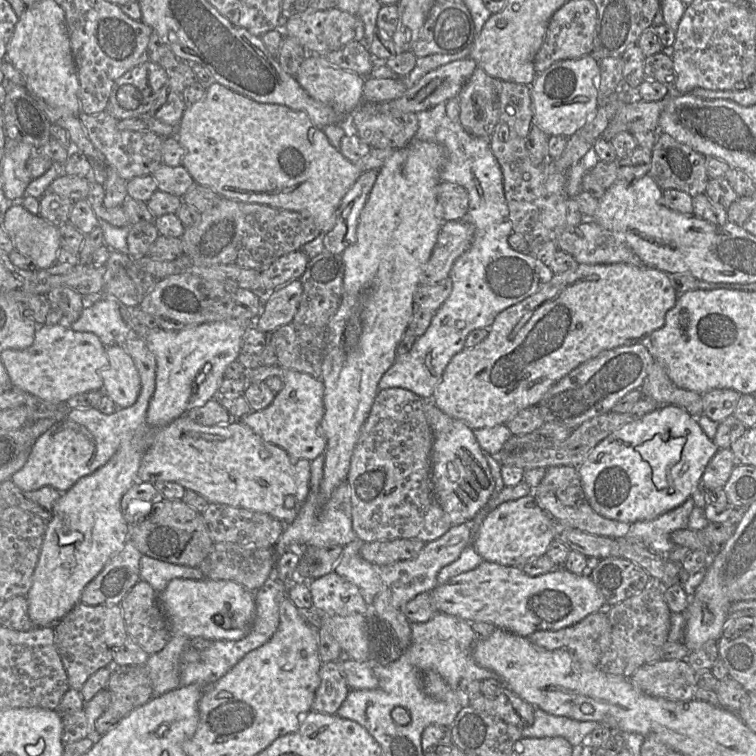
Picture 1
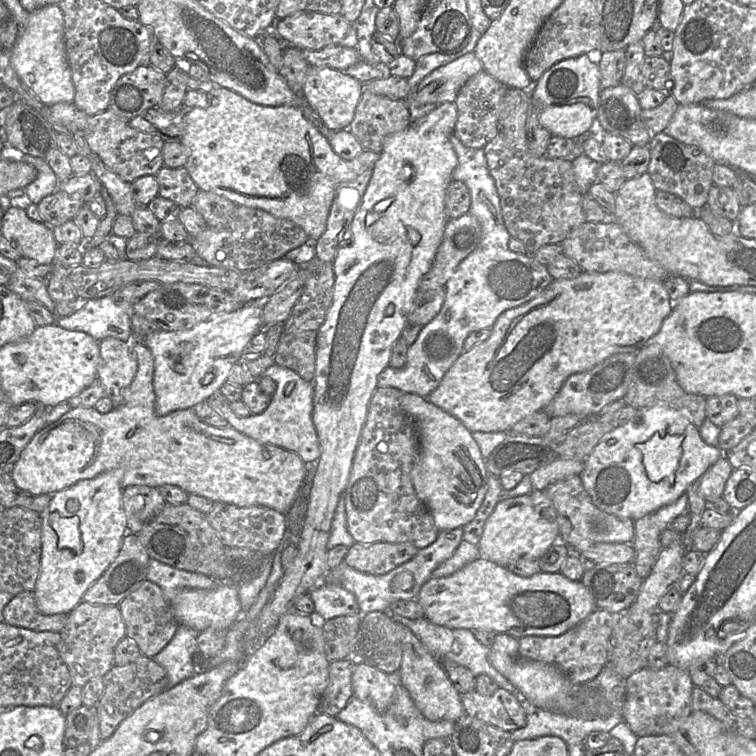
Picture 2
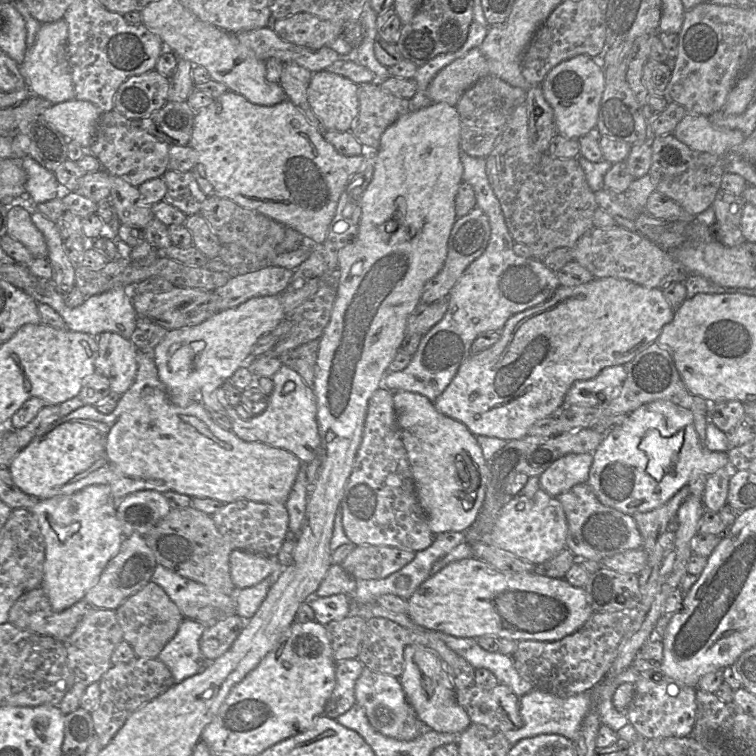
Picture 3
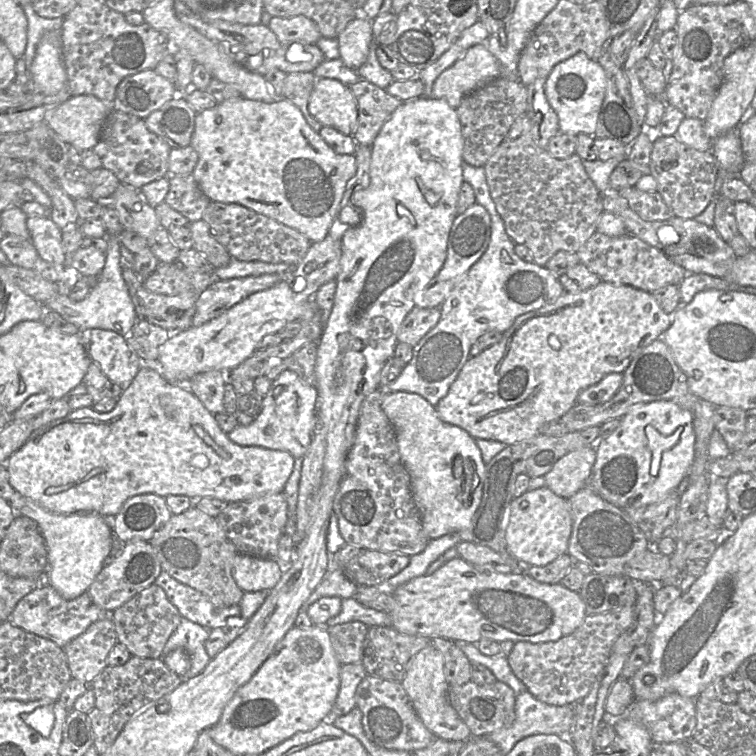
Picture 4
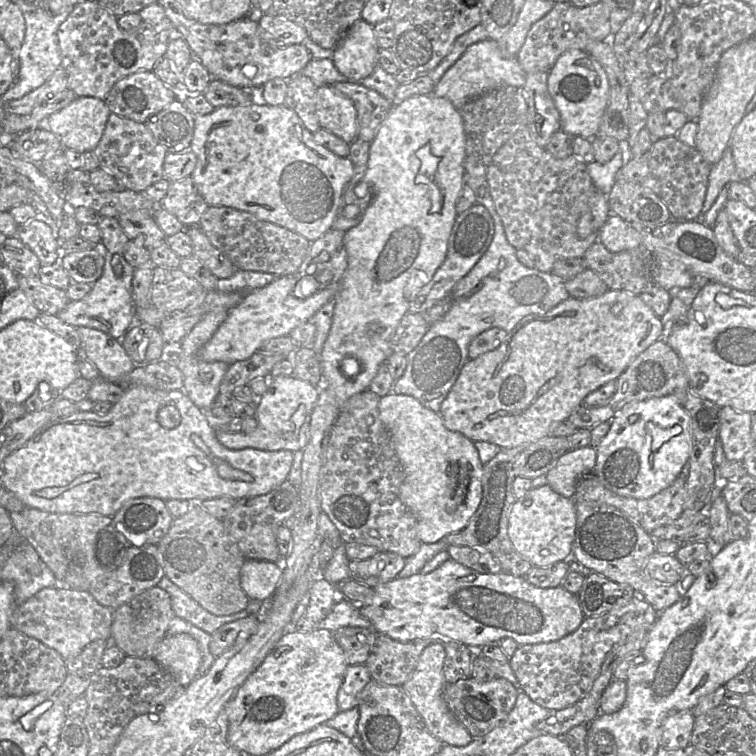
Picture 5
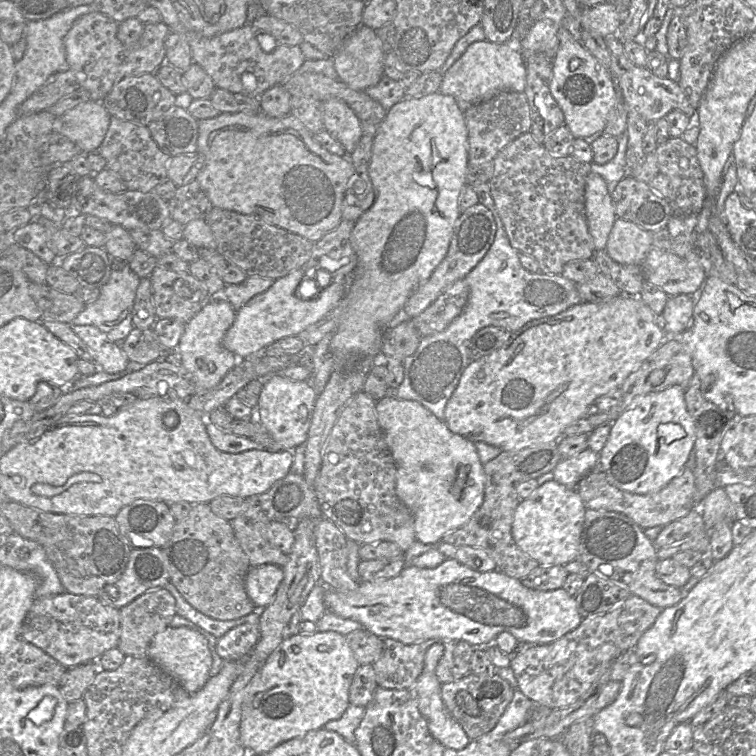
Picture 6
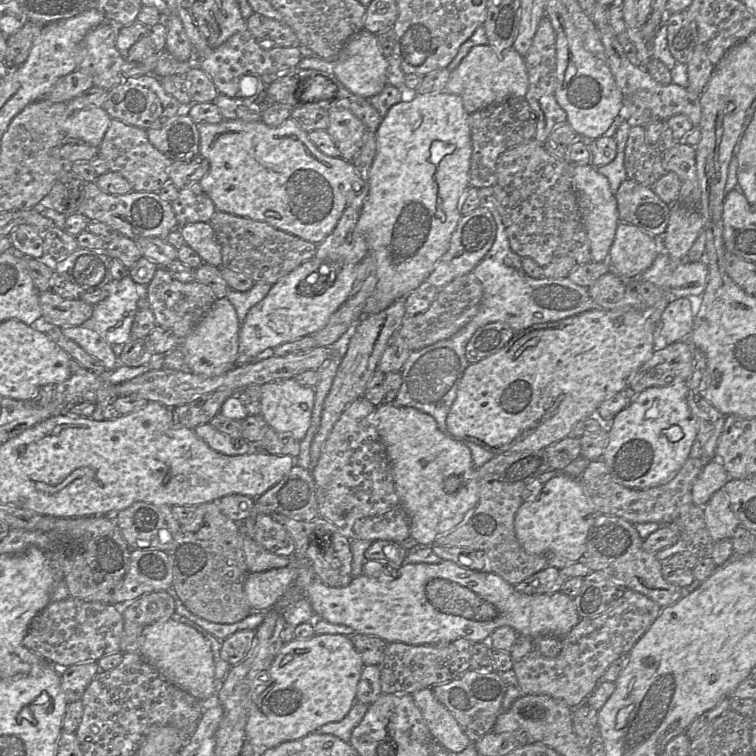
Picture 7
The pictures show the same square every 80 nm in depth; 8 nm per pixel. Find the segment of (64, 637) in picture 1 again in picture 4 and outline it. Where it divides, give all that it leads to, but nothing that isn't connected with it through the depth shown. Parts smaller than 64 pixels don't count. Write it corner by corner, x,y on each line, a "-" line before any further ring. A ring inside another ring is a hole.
104,617
63,647
72,678
90,684
107,666
110,650
118,643
113,620

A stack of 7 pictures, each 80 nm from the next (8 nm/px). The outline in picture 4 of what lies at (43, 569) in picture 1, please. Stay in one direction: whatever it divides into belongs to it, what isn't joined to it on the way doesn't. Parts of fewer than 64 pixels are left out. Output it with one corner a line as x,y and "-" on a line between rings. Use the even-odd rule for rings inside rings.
17,491
7,501
17,514
32,519
39,527
47,550
46,584
66,600
86,592
111,557
113,532
108,523
111,518
96,513
55,514

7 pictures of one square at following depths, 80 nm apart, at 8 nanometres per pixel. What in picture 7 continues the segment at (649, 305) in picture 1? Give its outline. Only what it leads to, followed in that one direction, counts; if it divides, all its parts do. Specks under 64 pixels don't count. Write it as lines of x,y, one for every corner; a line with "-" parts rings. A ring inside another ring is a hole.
629,307
615,310
597,308
559,321
532,325
527,328
527,334
518,338
517,341
510,340
498,352
477,363
468,365
459,383
456,398
447,415
447,433
456,439
473,442
494,455
545,449
563,438
568,437
573,426
580,420
588,417
596,417
595,415
599,405
616,393
622,392
630,377
651,358
653,352
654,334
652,326
647,320
646,311
638,311

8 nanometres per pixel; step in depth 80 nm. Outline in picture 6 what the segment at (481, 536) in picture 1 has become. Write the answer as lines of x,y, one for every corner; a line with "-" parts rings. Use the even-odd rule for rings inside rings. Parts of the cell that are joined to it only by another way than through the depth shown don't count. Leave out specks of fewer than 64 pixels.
554,479
549,480
520,500
513,516
513,539
540,566
564,566
578,560
586,510
576,489
571,490

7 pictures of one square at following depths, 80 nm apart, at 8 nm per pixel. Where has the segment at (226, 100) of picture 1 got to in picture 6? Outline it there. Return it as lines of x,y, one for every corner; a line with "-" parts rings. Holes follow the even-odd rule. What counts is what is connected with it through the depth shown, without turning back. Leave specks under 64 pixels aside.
244,112
219,113
214,118
198,120
197,126
197,153
203,156
204,166
196,177
196,181
209,198
213,207
234,211
243,215
257,216
270,225
300,235
313,243
318,242
327,233
333,231
340,224
342,220
344,197
348,189
348,183
356,172
355,167
349,159
349,155
335,155
317,143
313,139
313,133
311,133
295,116
288,114
282,118
271,118
262,112
254,115

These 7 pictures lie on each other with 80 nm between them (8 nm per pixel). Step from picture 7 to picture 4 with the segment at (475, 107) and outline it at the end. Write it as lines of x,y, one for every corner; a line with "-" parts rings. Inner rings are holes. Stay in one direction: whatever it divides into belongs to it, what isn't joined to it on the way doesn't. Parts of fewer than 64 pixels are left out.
477,44
438,76
431,97
445,99
456,110
467,94
501,76
498,60
486,44

